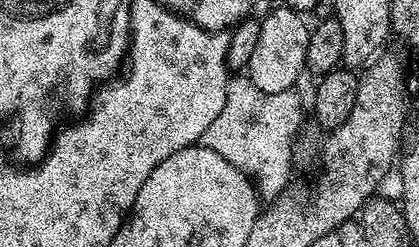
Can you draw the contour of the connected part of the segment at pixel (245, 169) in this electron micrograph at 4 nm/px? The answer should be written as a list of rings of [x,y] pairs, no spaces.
[[[232,77],[226,89],[226,105],[206,129],[203,146],[214,149],[230,165],[234,165],[256,184],[264,201],[277,199],[289,190],[288,178],[292,175],[292,146],[300,131],[300,122],[306,115],[306,103],[296,96],[295,90],[282,93],[262,93],[247,77]]]

